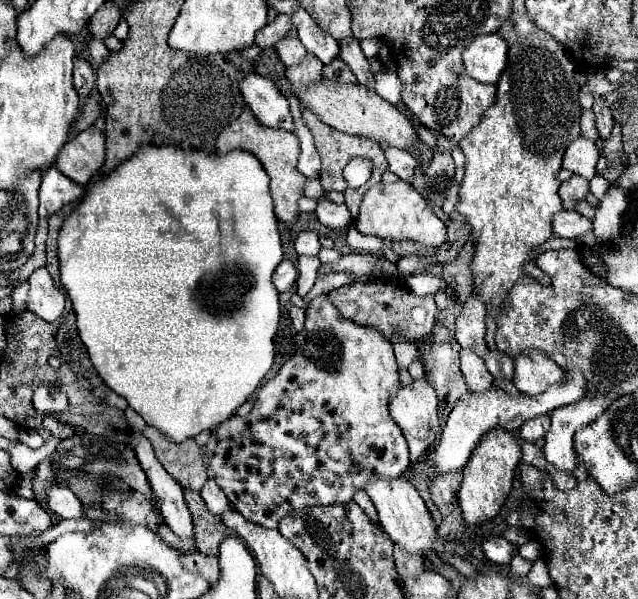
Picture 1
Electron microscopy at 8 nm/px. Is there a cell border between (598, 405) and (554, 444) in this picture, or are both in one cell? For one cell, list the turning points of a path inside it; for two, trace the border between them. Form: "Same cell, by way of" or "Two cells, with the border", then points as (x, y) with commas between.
Same cell, by way of (566, 433)

